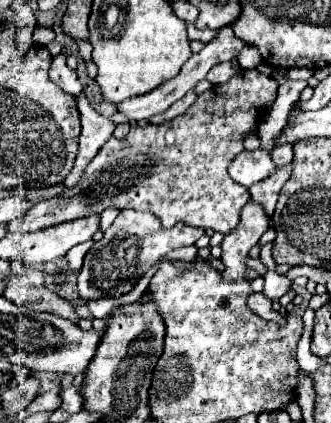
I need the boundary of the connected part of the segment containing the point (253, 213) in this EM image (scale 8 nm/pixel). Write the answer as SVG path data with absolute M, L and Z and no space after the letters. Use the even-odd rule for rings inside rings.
M250 200L244 204L240 214L240 224L224 236L222 240L222 262L226 270L222 274L224 280L244 280L248 272L246 260L250 248L260 240L260 236L268 230L270 218L266 216L262 204Z

